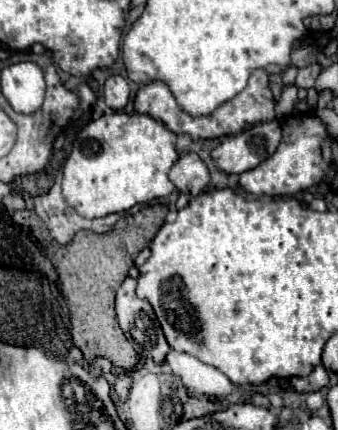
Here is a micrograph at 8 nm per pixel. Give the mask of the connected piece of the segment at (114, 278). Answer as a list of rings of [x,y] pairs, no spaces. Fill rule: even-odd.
[[[164,204],[144,206],[144,208],[140,208],[138,214],[122,216],[116,222],[114,230],[110,230],[106,234],[78,232],[74,236],[74,240],[66,248],[60,248],[60,250],[58,250],[58,244],[46,232],[44,224],[40,220],[34,220],[32,214],[26,216],[26,212],[28,210],[24,210],[24,216],[20,214],[18,224],[20,226],[26,224],[30,228],[32,236],[46,250],[46,256],[52,262],[52,266],[58,264],[56,272],[60,276],[62,288],[66,288],[64,296],[66,296],[68,310],[70,310],[70,322],[72,322],[70,332],[72,332],[74,346],[80,348],[82,354],[88,358],[104,356],[114,366],[120,366],[130,372],[136,366],[136,350],[132,348],[132,344],[126,340],[124,332],[118,326],[116,312],[114,312],[114,296],[116,296],[116,290],[122,284],[122,280],[128,276],[128,270],[134,264],[136,254],[150,244],[150,240],[156,236],[156,232],[164,224],[168,208]],[[58,252],[62,256],[58,256]]]

